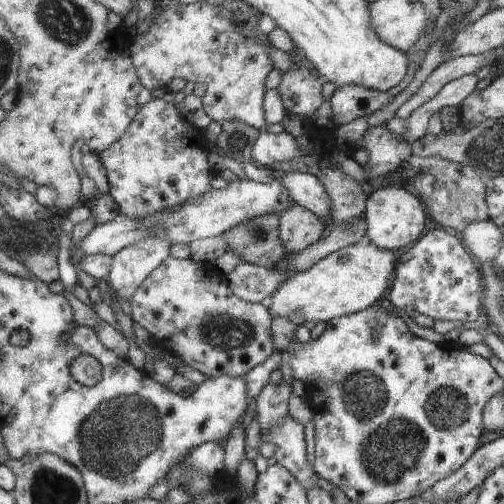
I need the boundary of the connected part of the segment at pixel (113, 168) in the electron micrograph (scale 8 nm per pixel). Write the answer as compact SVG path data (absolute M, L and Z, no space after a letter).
M153 96L141 106L126 134L107 148L107 152L99 154L107 170L110 195L120 214L139 220L169 208L179 208L189 198L209 194L212 176L205 154L211 145L205 134L195 128L175 104Z

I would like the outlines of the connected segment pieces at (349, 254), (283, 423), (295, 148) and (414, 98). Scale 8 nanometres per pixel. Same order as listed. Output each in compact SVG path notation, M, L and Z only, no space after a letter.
M363 235L361 240L329 253L305 272L288 278L267 299L265 307L271 319L279 317L289 320L293 312L299 312L307 322L316 323L327 323L331 319L365 310L381 299L396 258L393 251L377 248Z
M287 415L275 426L269 426L260 436L261 442L275 446L274 457L276 464L283 466L304 491L317 487L317 474L311 470L305 457L303 441L303 426L293 422Z
M260 130L251 148L252 163L269 169L273 163L290 162L300 157L305 155L299 144L285 131L273 134Z
M488 51L483 55L465 55L442 61L421 83L415 93L402 103L394 113L395 118L405 120L415 108L431 100L444 84L465 75L483 74L494 69L497 51Z

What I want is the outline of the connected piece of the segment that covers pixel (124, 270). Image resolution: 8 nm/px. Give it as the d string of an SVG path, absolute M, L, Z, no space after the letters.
M147 238L116 254L109 273L116 296L130 302L139 286L171 255L172 246L163 238Z

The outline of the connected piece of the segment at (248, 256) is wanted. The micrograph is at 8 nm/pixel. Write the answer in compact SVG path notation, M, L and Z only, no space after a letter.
M265 214L241 222L218 235L225 240L227 250L235 252L241 263L275 266L286 250L278 237L278 215Z

